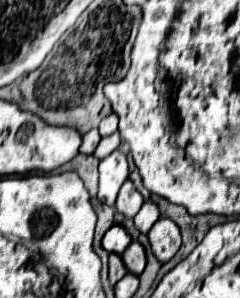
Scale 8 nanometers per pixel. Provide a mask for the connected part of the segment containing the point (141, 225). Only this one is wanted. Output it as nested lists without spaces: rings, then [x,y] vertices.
[[[145,202],[145,204],[141,206],[141,210],[137,212],[137,216],[135,216],[135,228],[137,228],[141,234],[147,234],[147,232],[151,230],[151,226],[157,222],[159,216],[161,216],[161,214],[159,214],[157,204]]]

